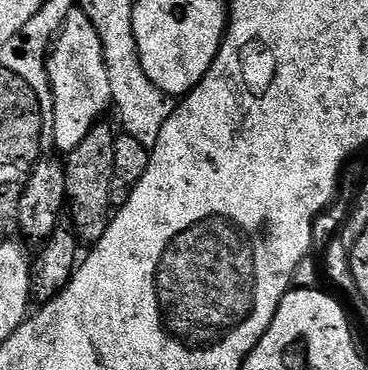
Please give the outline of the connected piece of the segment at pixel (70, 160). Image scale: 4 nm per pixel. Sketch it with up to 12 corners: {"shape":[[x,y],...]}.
{"shape":[[113,129],[64,158],[67,213],[92,247],[111,220]]}

